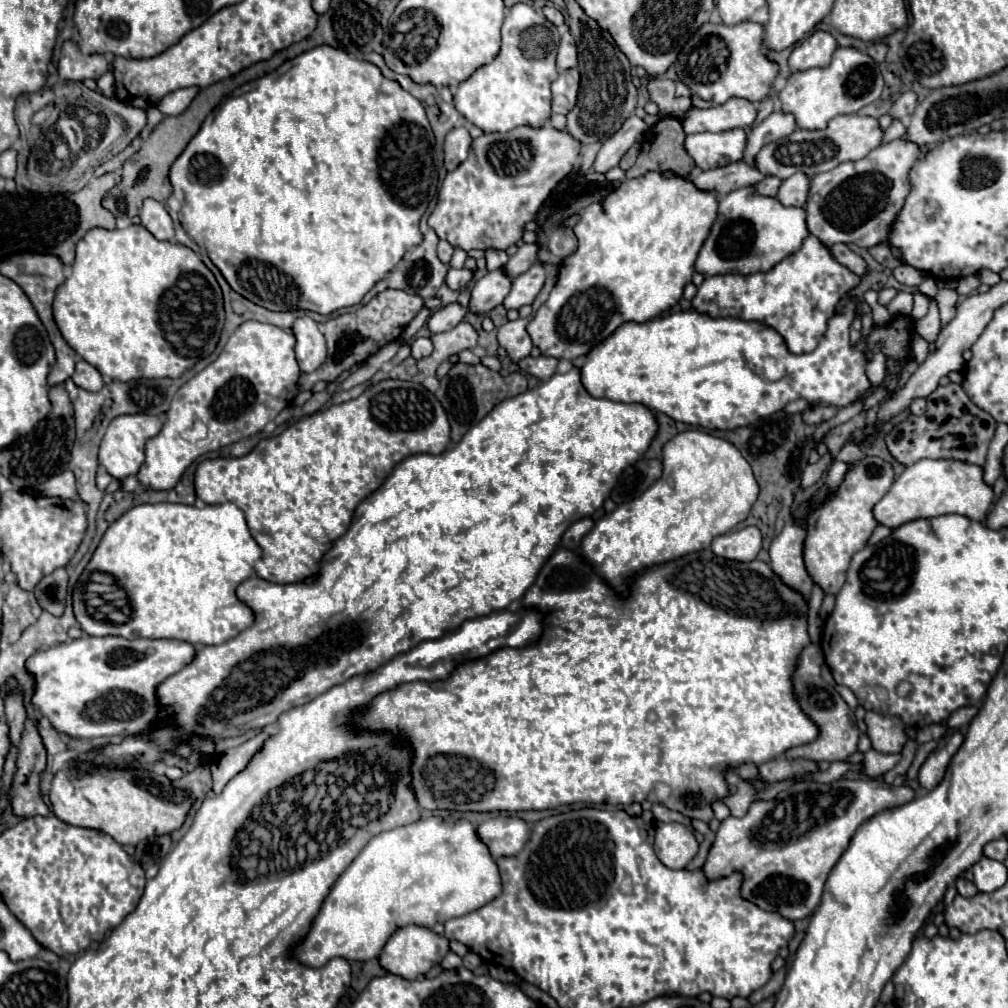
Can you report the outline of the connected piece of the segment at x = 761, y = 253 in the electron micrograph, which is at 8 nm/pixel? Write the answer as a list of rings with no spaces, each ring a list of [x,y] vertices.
[[[740,188],[718,198],[718,218],[696,258],[696,272],[702,276],[766,272],[796,252],[806,236],[804,208],[786,208],[776,198],[752,194],[752,188]]]

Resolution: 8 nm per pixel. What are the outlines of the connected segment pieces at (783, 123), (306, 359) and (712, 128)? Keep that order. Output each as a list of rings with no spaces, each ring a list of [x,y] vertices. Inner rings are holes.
[[[772,112],[762,124],[756,128],[750,128],[748,132],[748,146],[744,150],[744,160],[752,164],[752,158],[756,156],[758,146],[774,142],[776,138],[784,138],[796,130],[796,120],[788,112]]]
[[[300,316],[296,318],[292,332],[296,336],[296,360],[300,370],[304,374],[314,372],[326,358],[326,342],[318,324],[308,316]]]
[[[732,98],[720,106],[712,106],[706,110],[692,108],[684,116],[680,116],[684,134],[696,132],[724,132],[732,128],[748,128],[754,122],[756,108],[752,102],[742,98]]]

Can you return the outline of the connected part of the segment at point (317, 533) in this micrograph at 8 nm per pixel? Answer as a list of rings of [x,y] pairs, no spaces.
[[[382,380],[354,400],[320,410],[288,426],[282,434],[260,440],[242,458],[200,462],[194,472],[194,490],[206,504],[234,502],[244,512],[250,534],[262,548],[262,556],[254,566],[256,574],[268,582],[290,584],[314,578],[322,554],[348,530],[356,506],[384,482],[398,462],[412,454],[440,454],[448,442],[450,424],[432,392],[416,382]]]

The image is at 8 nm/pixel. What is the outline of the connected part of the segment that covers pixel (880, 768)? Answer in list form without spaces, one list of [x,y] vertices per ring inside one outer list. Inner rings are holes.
[[[868,750],[868,758],[862,758],[862,772],[870,778],[878,778],[886,774],[890,768],[894,768],[898,760],[900,760],[900,754],[880,754],[880,752]]]

